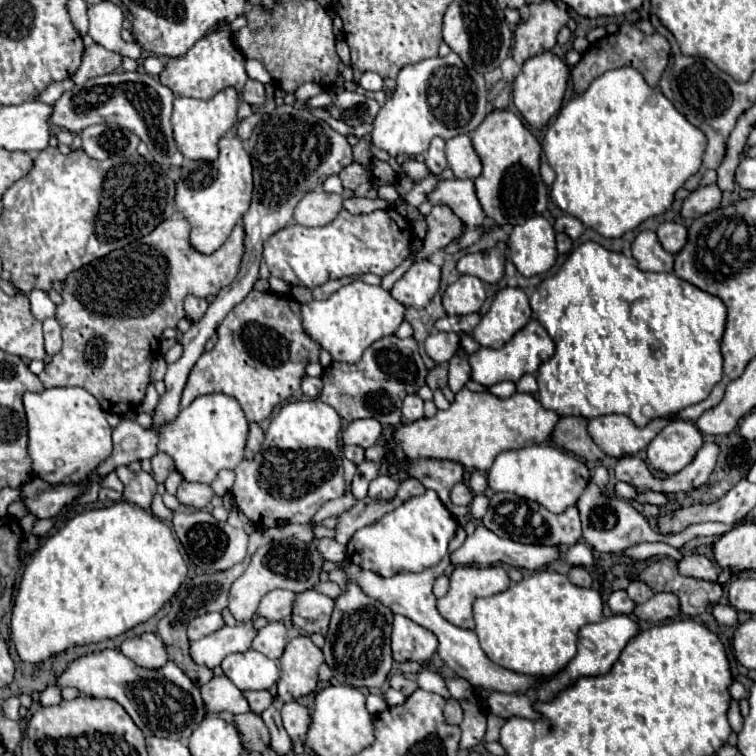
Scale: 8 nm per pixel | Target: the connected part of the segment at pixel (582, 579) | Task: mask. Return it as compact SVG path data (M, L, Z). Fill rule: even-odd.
M572 566L570 572L568 572L568 580L570 580L572 584L576 584L576 586L584 586L584 588L588 588L588 586L592 584L592 576L590 576L590 572L588 572L586 568L582 568L582 566Z

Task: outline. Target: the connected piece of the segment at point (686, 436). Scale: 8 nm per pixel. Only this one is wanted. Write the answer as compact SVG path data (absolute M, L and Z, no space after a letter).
M672 420L646 448L648 464L656 472L664 472L668 476L686 468L696 452L702 448L704 438L700 430L692 422Z

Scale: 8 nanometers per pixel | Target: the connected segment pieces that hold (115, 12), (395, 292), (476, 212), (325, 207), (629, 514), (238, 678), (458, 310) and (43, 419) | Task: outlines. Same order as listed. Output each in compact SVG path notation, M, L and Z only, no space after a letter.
M98 2L88 8L88 18L90 18L88 34L106 50L120 52L122 56L128 56L132 60L142 58L142 48L138 44L126 44L120 38L124 20L120 6L116 6L114 2Z
M430 260L412 264L412 268L390 290L392 298L404 306L424 308L440 288L440 266Z
M440 180L436 188L426 196L426 200L436 206L436 204L446 204L454 210L454 214L468 226L476 228L484 222L484 212L480 208L480 202L476 198L474 182L472 180Z
M318 188L308 192L298 202L294 210L294 220L302 226L326 226L338 216L340 210L342 210L342 196Z
M594 482L588 484L588 488L580 496L576 508L578 508L580 520L582 520L582 538L588 546L592 546L598 552L622 552L622 550L626 550L634 544L642 544L642 542L658 542L658 540L670 542L670 538L660 536L658 532L654 532L650 528L648 520L632 506L632 502L622 500L618 496L606 496L606 492L602 488L598 488Z
M256 650L228 654L222 662L224 674L240 690L270 690L280 676L278 662L266 658Z
M458 276L442 296L442 304L450 316L464 316L478 312L486 300L484 282L476 276Z
M50 388L40 394L26 392L24 410L26 410L26 418L28 418L28 436L30 436L28 452L32 456L34 474L38 478L46 480L48 484L80 482L112 454L112 438L110 438L112 428L106 422L106 414L100 408L98 400L84 388Z

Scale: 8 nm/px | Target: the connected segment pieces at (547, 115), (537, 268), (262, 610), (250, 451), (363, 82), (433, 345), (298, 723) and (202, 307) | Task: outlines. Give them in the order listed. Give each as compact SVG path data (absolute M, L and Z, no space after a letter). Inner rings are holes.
M542 52L542 54L532 56L524 62L524 66L514 82L512 100L514 100L514 106L518 108L518 112L522 114L522 118L532 128L546 126L548 120L560 110L562 98L566 92L566 84L568 84L568 76L570 76L570 70L568 70L566 62L552 52Z
M534 216L520 226L512 228L510 260L522 276L548 272L556 262L554 228L544 216Z
M276 588L262 598L262 602L258 606L258 614L270 622L282 620L284 616L288 616L292 612L292 604L294 604L294 594L290 590Z
M250 424L250 434L248 434L248 442L246 442L246 452L244 452L244 456L246 456L246 458L256 456L258 450L260 450L260 446L262 446L262 442L264 442L264 432L260 430L258 424Z
M364 72L361 75L360 86L362 86L366 91L376 92L383 90L384 80L374 72Z
M434 332L426 340L426 354L438 362L446 364L460 346L460 334L456 332Z
M286 702L282 706L282 726L292 742L296 742L310 726L310 710L298 702Z
M188 296L188 298L186 298L186 302L184 302L184 310L186 310L186 314L188 314L188 318L190 318L192 322L200 320L200 318L204 316L206 308L208 308L208 302L206 302L204 298Z

